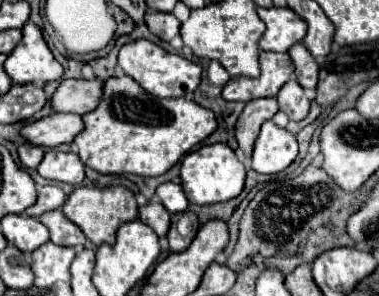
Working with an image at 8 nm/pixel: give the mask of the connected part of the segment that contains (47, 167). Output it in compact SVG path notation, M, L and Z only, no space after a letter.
M49 150L45 152L45 158L41 160L37 172L43 178L67 182L73 186L79 186L85 178L85 166L73 152L61 152L61 150Z

